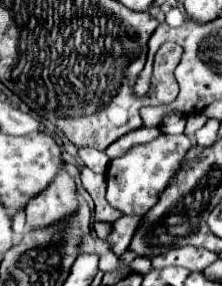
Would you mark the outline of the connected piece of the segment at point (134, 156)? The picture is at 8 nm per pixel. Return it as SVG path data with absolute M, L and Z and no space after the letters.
M160 135L150 143L132 147L126 155L110 161L106 179L108 179L108 203L122 211L124 215L144 215L148 213L160 199L160 193L166 189L166 181L170 179L170 169L178 167L178 163L192 149L192 141L182 135Z

